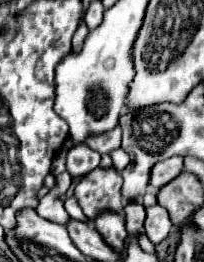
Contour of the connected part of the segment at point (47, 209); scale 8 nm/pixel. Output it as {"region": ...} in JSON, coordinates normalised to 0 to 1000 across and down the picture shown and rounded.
{"region":[[[328,656],[309,664],[279,664],[279,702],[191,763],[191,786],[172,794],[191,824],[211,824],[221,840],[240,847],[270,847],[270,855],[328,855],[338,840],[338,817],[319,809],[309,794],[309,763],[299,748],[338,725],[348,710],[348,672]]]}

